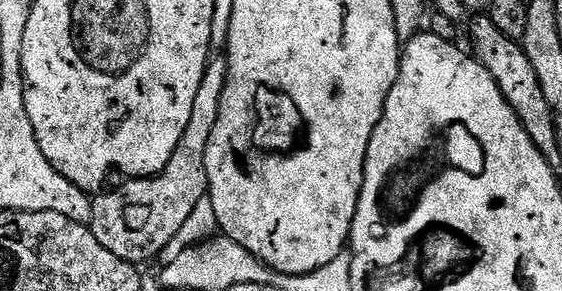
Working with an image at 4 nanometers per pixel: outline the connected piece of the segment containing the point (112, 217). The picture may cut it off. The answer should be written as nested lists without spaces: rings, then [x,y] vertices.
[[[211,56],[206,62],[204,79],[200,79],[200,91],[196,94],[187,130],[162,173],[154,177],[125,180],[115,191],[106,189],[91,198],[88,222],[90,230],[117,258],[137,265],[155,260],[158,253],[164,251],[168,243],[172,243],[176,231],[188,223],[191,215],[199,212],[201,205],[198,204],[207,200],[210,188],[206,170],[208,146],[214,135],[216,115],[220,115],[224,85],[229,81],[225,56]]]

